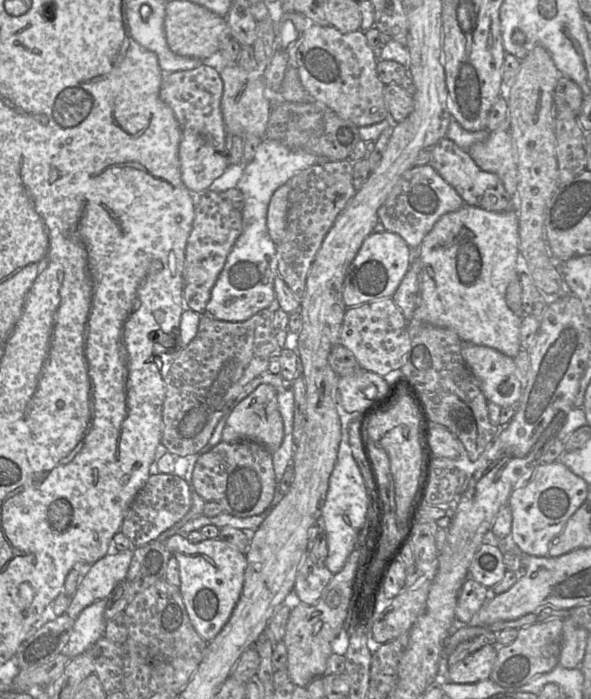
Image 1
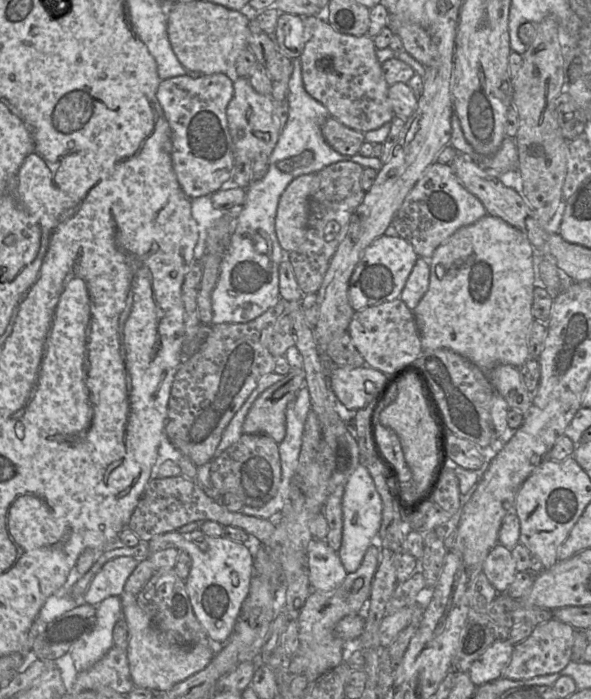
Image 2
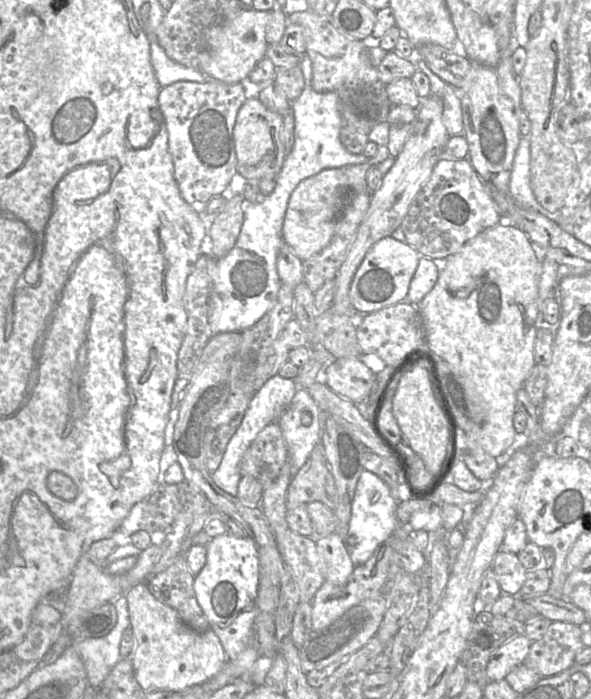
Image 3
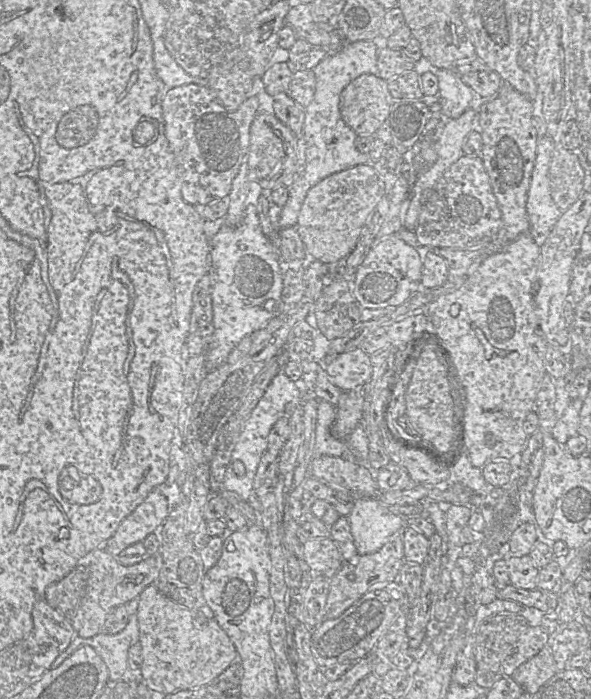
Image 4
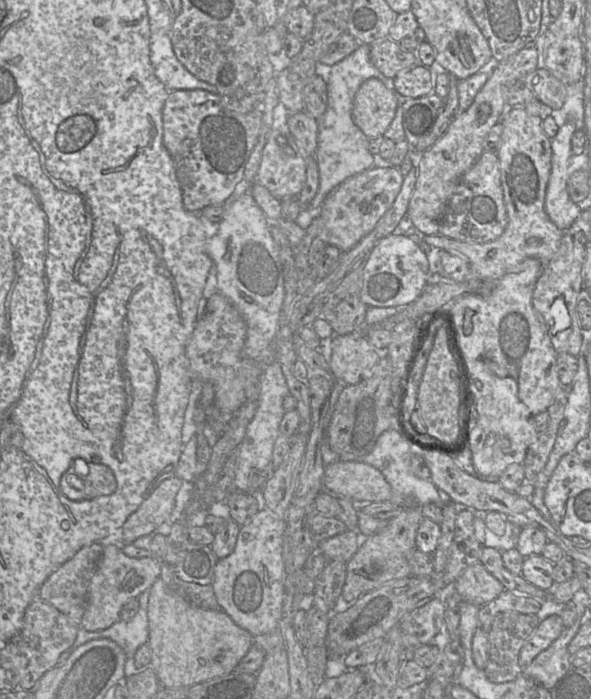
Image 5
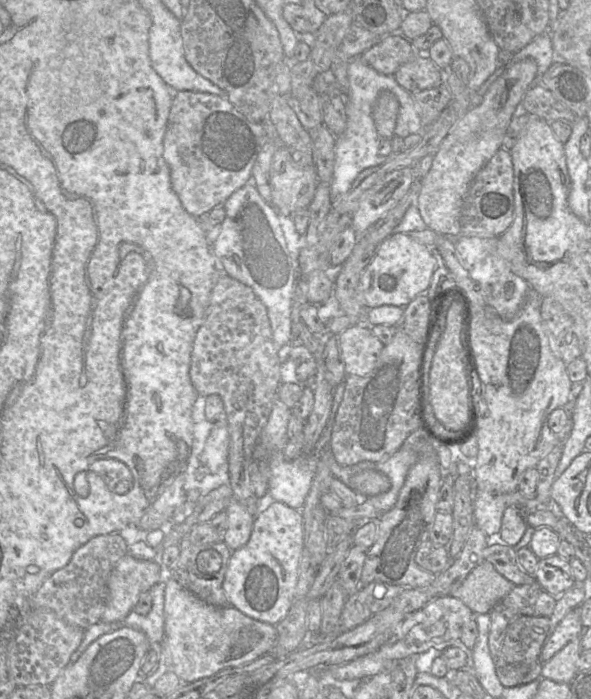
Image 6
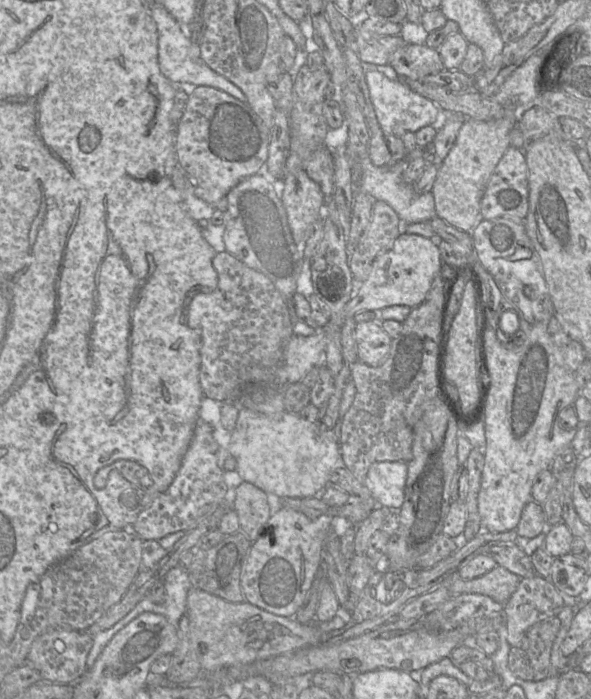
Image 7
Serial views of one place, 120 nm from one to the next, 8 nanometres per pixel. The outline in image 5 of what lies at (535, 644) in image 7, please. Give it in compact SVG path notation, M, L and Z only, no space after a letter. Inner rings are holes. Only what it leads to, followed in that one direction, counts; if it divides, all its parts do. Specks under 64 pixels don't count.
M504 612L498 614L491 625L488 634L489 653L484 668L485 676L493 683L513 682L523 673L519 664L520 650L539 626L541 620L536 614L521 614L518 612Z

